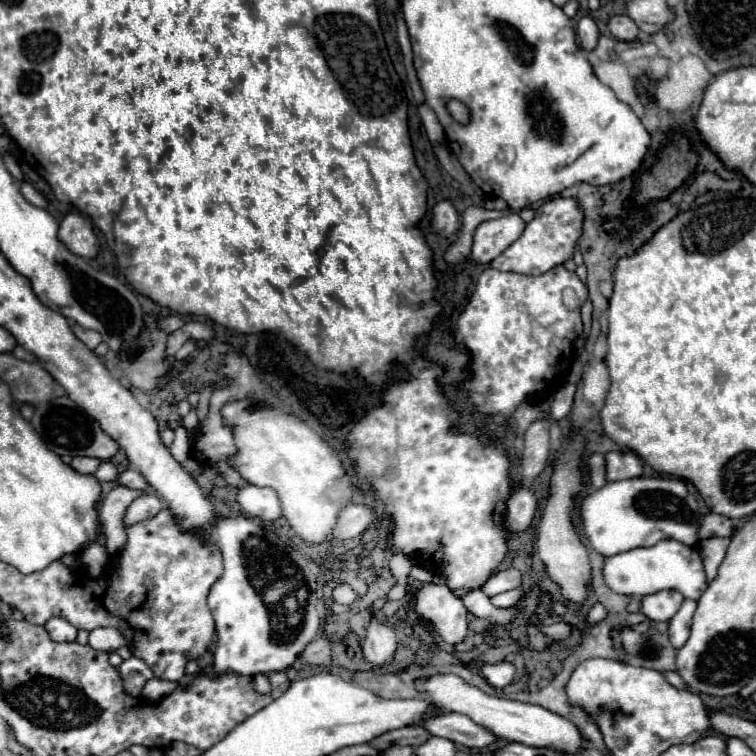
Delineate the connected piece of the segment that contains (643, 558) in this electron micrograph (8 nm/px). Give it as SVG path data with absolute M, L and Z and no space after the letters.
M661 540L651 548L635 548L629 552L621 552L617 556L609 556L605 558L603 576L605 584L613 592L627 596L631 594L649 596L661 590L677 590L685 598L697 600L707 588L707 576L697 548L681 544L677 540Z

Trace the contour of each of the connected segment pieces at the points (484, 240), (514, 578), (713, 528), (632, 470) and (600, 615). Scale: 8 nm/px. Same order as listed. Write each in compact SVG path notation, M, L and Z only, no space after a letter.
M515 212L501 216L497 220L481 222L473 236L475 238L473 260L481 264L489 264L521 236L521 230L525 230L525 222Z
M509 568L509 570L499 570L495 572L487 584L481 588L487 596L495 596L495 594L501 594L501 592L507 592L511 590L511 586L521 586L521 572L517 568Z
M707 514L703 516L701 520L701 526L699 526L699 538L705 540L705 538L711 538L711 536L721 536L721 538L729 538L733 532L733 520L731 518L725 518L721 514Z
M609 452L607 456L607 480L617 482L625 478L637 478L643 474L643 464L633 452Z
M595 604L595 606L593 606L589 612L587 612L587 616L585 616L585 622L587 622L589 626L593 626L593 624L601 622L605 616L607 616L607 610L605 610L605 606L603 606L603 604Z

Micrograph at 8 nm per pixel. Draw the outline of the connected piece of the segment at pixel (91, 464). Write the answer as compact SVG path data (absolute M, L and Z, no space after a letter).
M75 456L75 458L71 460L71 466L73 466L77 472L81 472L81 474L95 474L95 470L97 470L99 464L101 464L101 462L99 462L97 458L87 458L87 456Z

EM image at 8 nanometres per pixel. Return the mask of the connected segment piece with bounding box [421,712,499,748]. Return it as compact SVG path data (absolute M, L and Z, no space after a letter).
M429 714L425 716L421 726L427 728L433 736L447 738L467 748L485 748L499 740L491 730L475 724L465 714Z

